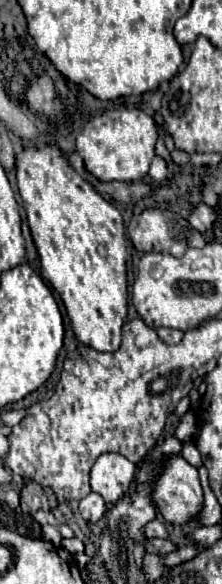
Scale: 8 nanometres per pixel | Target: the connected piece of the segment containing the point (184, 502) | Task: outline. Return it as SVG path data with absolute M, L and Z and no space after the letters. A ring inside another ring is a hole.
M180 454L168 458L160 478L152 486L152 500L166 522L184 524L196 518L204 502L198 470Z

